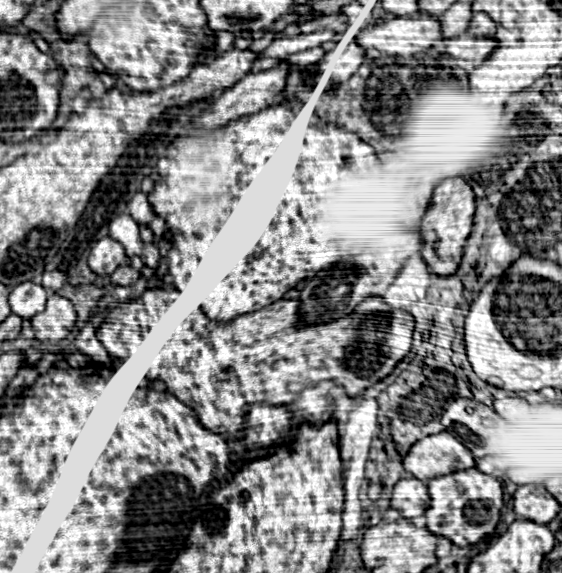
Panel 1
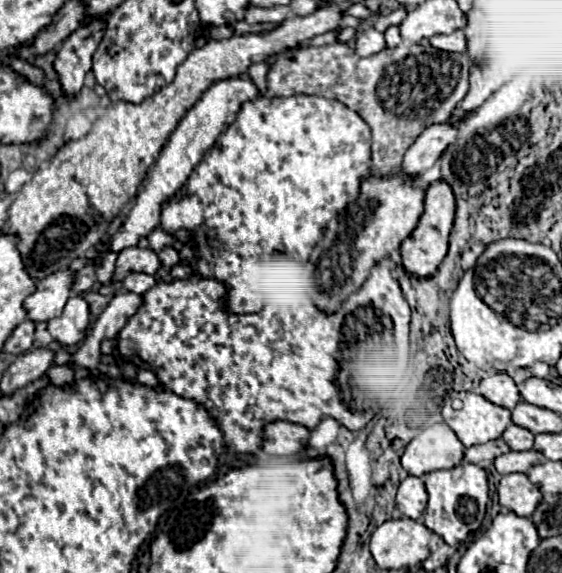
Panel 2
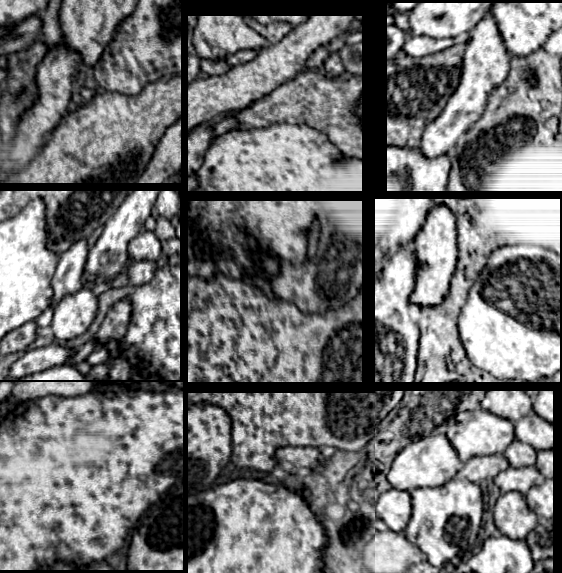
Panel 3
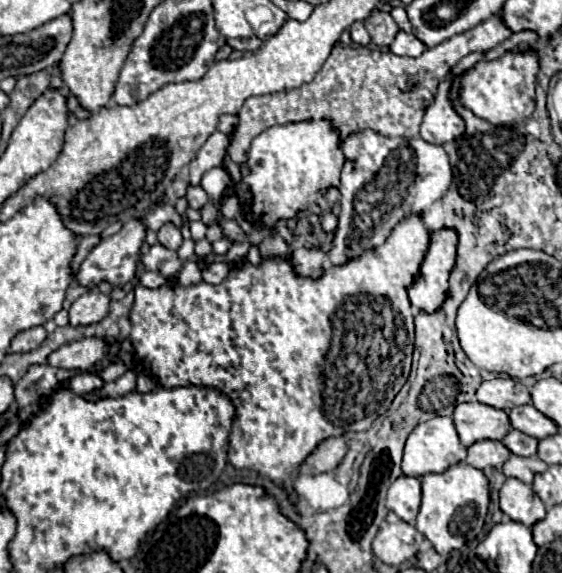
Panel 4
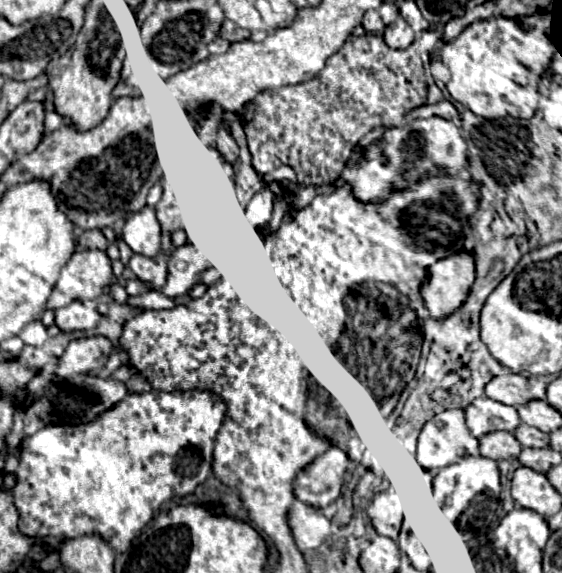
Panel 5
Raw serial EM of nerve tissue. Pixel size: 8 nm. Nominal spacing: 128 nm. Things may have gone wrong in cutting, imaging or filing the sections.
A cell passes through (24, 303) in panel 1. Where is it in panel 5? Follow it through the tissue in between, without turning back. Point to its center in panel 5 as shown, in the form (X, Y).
(94, 241)

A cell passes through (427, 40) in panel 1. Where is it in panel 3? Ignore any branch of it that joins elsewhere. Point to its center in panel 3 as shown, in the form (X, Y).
(449, 16)

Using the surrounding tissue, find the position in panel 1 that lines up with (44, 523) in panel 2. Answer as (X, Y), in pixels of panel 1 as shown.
(24, 514)

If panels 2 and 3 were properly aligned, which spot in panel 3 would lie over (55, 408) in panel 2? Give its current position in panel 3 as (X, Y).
(47, 405)

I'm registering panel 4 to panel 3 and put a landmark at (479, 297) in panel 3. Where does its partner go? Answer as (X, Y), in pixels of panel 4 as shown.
(473, 293)

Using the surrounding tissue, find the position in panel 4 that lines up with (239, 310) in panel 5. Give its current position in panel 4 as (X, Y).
(252, 305)

